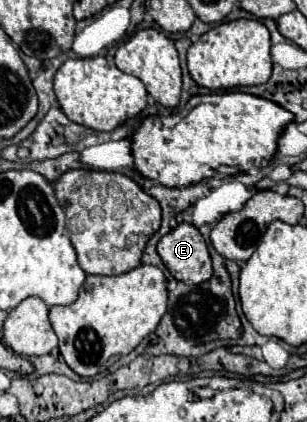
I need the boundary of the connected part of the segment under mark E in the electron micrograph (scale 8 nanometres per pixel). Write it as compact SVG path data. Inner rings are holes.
M183 222L165 234L157 244L157 252L179 282L201 284L213 276L207 242L193 224Z

